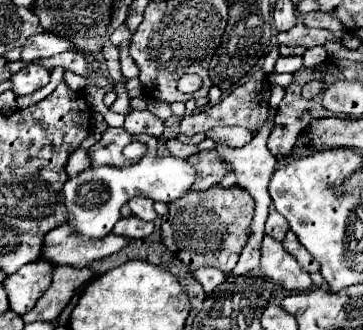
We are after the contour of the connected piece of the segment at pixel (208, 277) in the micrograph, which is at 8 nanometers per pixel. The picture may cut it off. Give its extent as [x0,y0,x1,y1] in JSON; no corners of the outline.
[193,266,225,294]

